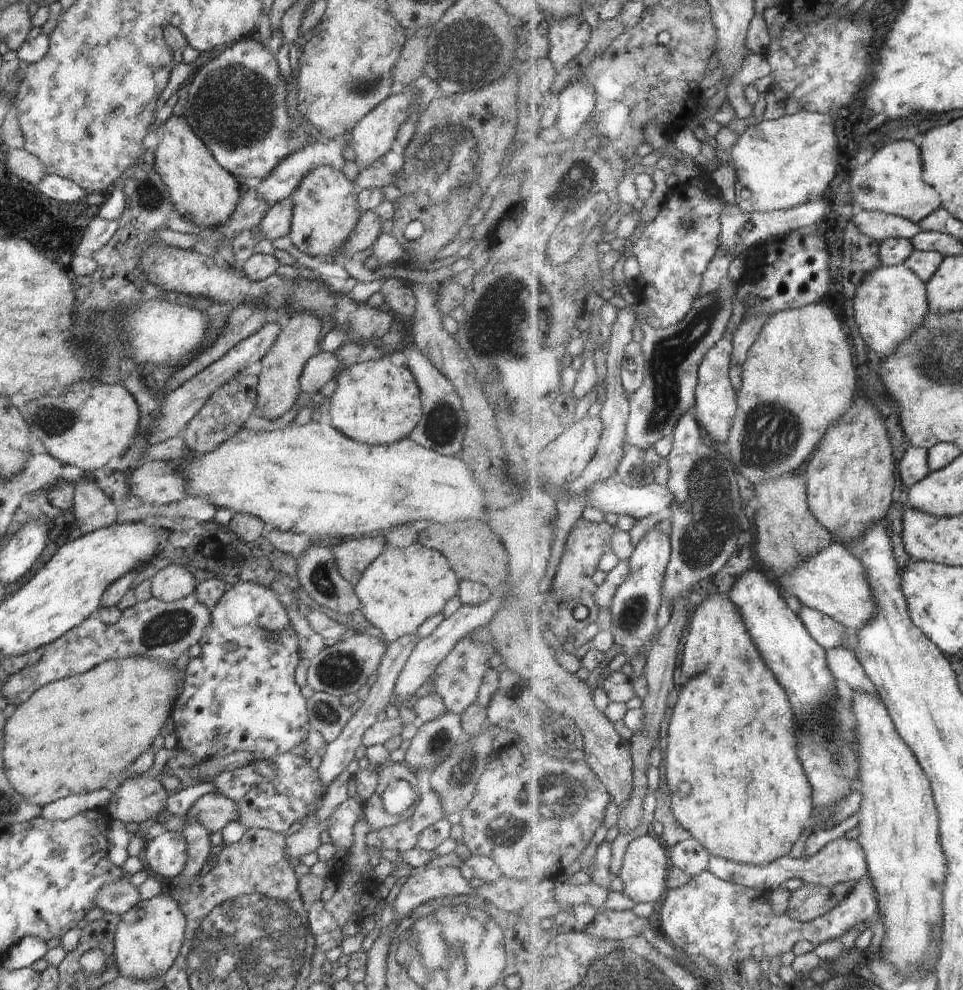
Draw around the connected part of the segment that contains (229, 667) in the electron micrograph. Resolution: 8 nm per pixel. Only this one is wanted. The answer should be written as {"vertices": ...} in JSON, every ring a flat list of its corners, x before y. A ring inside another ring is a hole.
{"vertices":[[241,582,235,584,231,588,227,588,222,598,217,602,216,606,211,610,212,631,208,636,200,639,201,652,199,656,191,658,185,668,184,688,174,702,171,716,174,722,174,730,177,738,177,745,172,751,175,760,190,760,198,758,198,760,217,759,225,757,230,753,245,752,253,753,253,759,250,763,267,761,282,753,290,753,295,746,301,745,306,741,308,731,311,726,307,717,307,700,300,693,300,687,294,682,294,673,298,666,301,656,299,655,299,640,295,635,294,629,290,624,287,608,278,599,278,594,271,588,256,583],[224,642,236,642,235,650,224,650]]}

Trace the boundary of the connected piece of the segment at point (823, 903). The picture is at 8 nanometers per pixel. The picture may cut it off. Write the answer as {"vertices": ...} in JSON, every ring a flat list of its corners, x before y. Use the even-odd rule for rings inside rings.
{"vertices":[[804,883,791,894,788,914,803,923,816,920,846,899,856,883,838,883,833,887]]}

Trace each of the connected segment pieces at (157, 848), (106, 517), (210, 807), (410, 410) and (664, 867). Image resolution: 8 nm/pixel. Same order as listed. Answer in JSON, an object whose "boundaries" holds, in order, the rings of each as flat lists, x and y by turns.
{"boundaries":[[[167,831,147,841,143,853,146,854,146,864,159,874,162,878,178,876,185,867,187,861,187,842,185,836,180,831]],[[83,476,74,484,73,509,77,527,82,534,88,534,98,529,106,528,117,522,117,512,115,504,98,488,96,483,86,481]],[[206,793,187,811,204,825,210,833,220,832,229,822,239,817,236,803,222,793]],[[383,356,375,361,354,363,353,366,340,368,337,374,338,386,329,398,329,424,352,440,367,445,389,445,410,436,420,422,423,406,419,386,408,367,399,367]],[[655,834,635,838,628,846,619,878,624,884,624,894,639,902,658,902,669,884,670,868,672,867,670,849]]]}

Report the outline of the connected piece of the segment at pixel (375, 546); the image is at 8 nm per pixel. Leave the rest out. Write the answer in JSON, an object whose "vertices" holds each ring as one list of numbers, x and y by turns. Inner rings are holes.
{"vertices":[[382,536,353,537,330,547,338,574,353,587,365,568,386,548]]}

